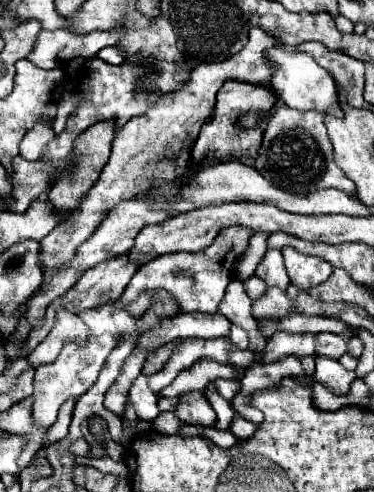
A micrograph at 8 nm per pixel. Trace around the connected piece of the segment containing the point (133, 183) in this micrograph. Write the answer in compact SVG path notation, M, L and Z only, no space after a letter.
M253 28L249 32L249 42L247 46L231 56L229 60L223 62L203 62L197 64L189 76L189 80L181 86L181 90L173 94L165 94L149 114L141 114L133 120L129 120L115 136L113 140L113 150L111 158L105 164L97 184L89 190L89 194L83 198L79 212L69 218L69 222L59 222L39 244L39 260L43 266L43 284L39 290L43 290L51 278L59 272L59 268L67 262L71 262L77 254L77 248L93 236L97 226L105 220L105 214L109 208L135 198L139 194L145 194L153 188L153 184L169 182L177 178L177 164L175 160L179 154L189 148L197 136L201 126L211 118L213 108L215 108L215 96L221 90L221 86L227 80L237 80L237 82L247 82L255 86L269 86L269 70L265 70L265 58L261 54L277 42L263 30Z

